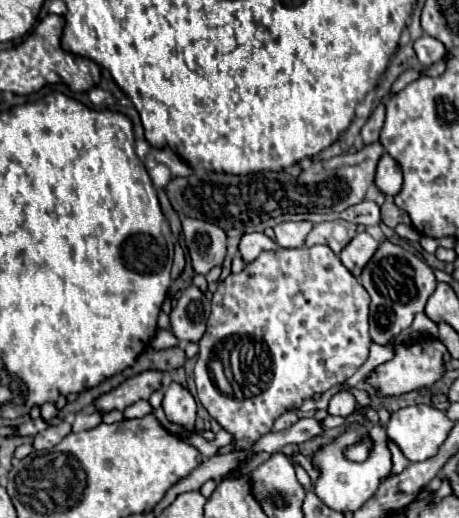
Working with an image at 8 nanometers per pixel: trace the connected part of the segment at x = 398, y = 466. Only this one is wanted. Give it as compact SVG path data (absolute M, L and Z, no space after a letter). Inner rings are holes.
M387 440L387 448L389 448L389 452L391 452L391 458L393 458L391 476L397 476L397 474L401 474L401 472L403 472L403 470L409 466L409 460L405 458L405 454L401 452L401 448L399 448L395 442Z

